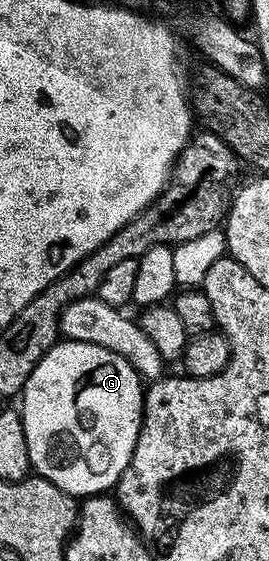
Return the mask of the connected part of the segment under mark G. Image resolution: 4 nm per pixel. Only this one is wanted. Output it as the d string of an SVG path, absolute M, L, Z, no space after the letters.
M60 340L33 367L33 375L29 375L21 394L25 443L29 443L32 470L76 499L98 497L114 490L125 467L129 467L129 459L133 459L133 447L143 422L144 392L138 371L121 355L93 343Z

